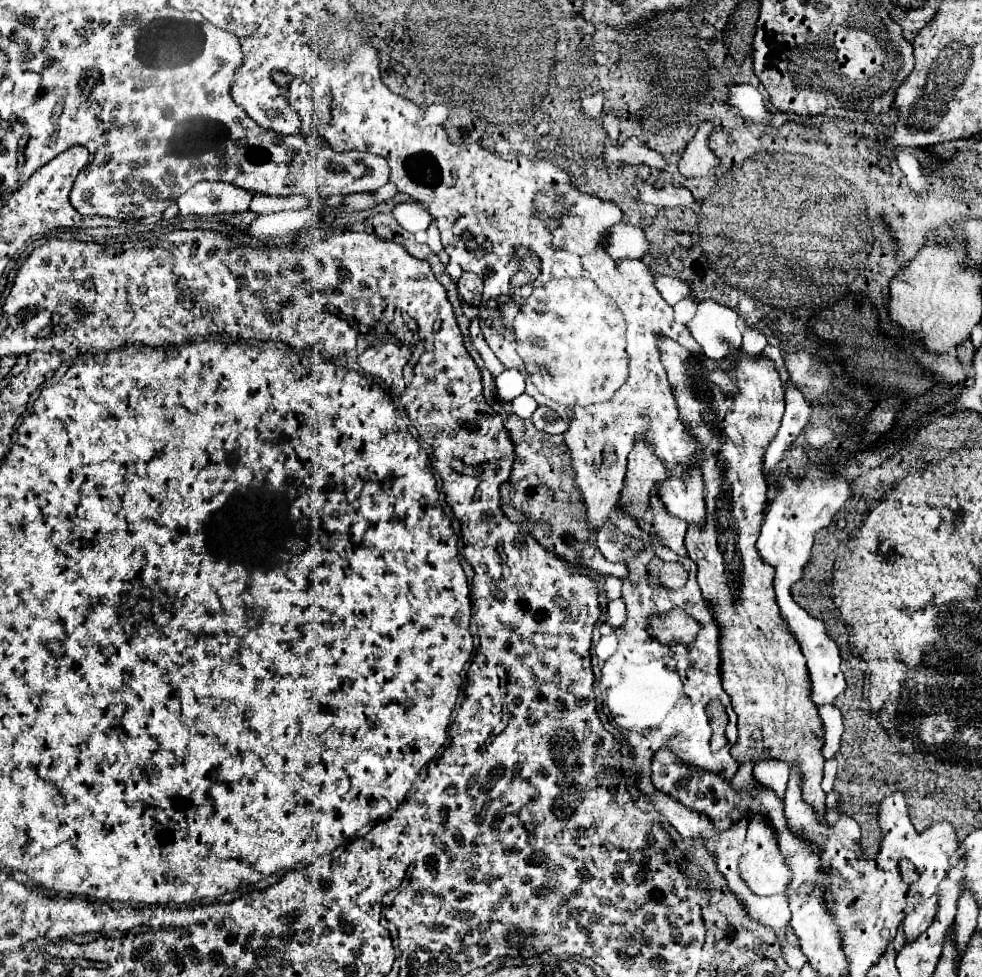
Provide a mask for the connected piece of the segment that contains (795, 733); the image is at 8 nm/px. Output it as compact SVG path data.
M662 338L658 342L662 364L668 372L668 380L674 388L678 410L682 420L688 424L690 432L702 442L702 474L706 486L706 526L704 530L688 526L686 550L688 556L698 566L698 584L704 600L710 604L712 616L720 628L720 678L722 688L732 700L732 708L738 716L738 742L730 748L732 758L738 764L762 762L762 760L782 760L790 766L798 766L802 774L802 796L826 826L826 794L820 788L822 782L822 734L824 726L818 716L816 704L810 700L810 678L806 672L806 658L800 652L798 642L790 636L780 608L774 596L774 568L762 562L756 540L760 536L760 526L766 508L766 480L762 472L762 456L772 436L776 434L782 414L784 414L784 388L770 360L758 360L758 356L740 356L740 364L730 368L728 374L740 384L740 394L736 398L726 398L710 380L708 370L700 364L698 356L690 354L678 342Z

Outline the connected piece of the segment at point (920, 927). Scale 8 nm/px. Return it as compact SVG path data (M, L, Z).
M916 894L912 898L912 912L910 916L904 918L902 928L906 934L906 944L916 940L916 936L920 936L934 920L936 912L938 912L938 894L932 894L928 898L922 898L920 894Z

